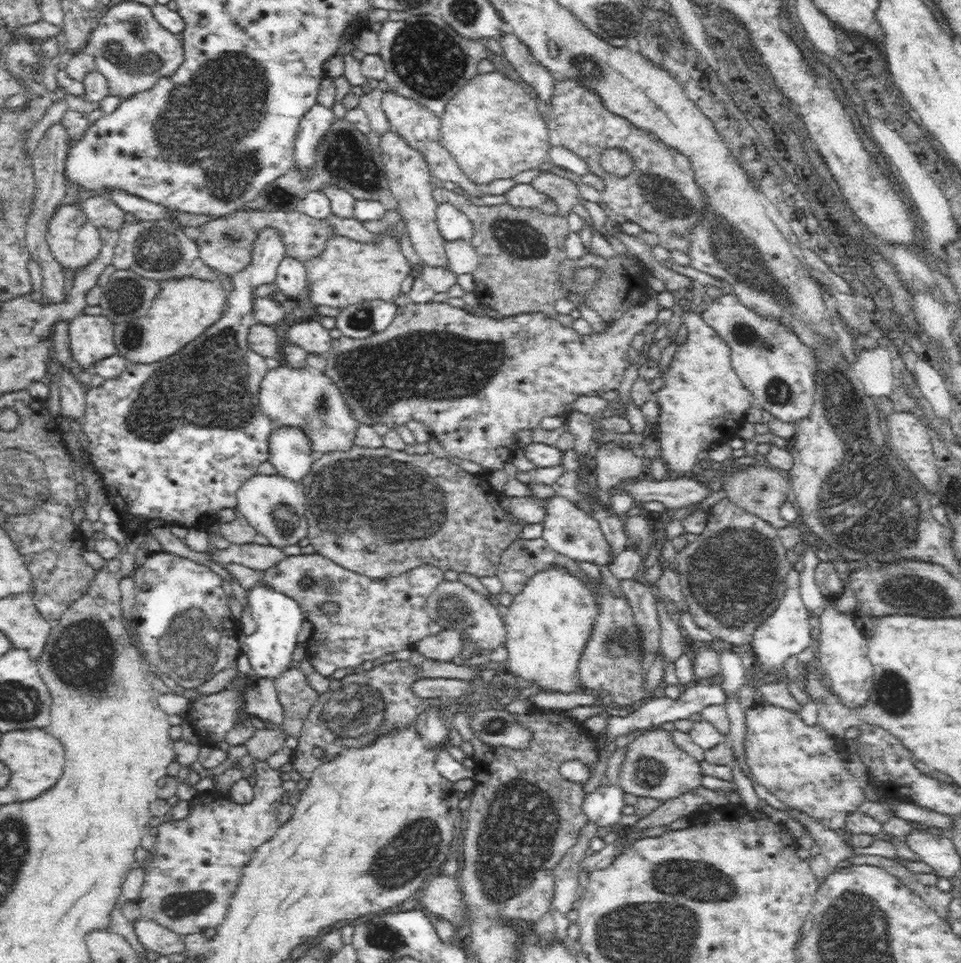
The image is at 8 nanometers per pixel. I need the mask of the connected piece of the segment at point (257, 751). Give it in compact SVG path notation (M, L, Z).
M281 726L274 729L256 730L254 735L245 743L247 753L252 762L266 762L272 758L280 748L284 748L284 742L288 734L284 733Z

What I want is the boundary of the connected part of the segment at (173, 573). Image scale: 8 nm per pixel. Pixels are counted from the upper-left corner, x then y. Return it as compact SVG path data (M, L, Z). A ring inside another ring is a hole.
M160 551L150 553L144 564L135 570L133 580L136 596L130 616L140 643L147 653L148 663L153 668L166 674L183 689L192 690L236 664L242 654L237 635L240 630L238 623L233 620L230 602L224 591L224 578L220 574L194 560Z

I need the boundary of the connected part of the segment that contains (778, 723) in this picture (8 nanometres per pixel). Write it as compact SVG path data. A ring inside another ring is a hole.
M764 703L760 708L746 712L747 735L744 742L746 764L756 783L764 786L774 798L823 824L828 830L840 831L846 827L848 815L859 810L866 800L864 785L853 774L842 768L842 752L838 750L838 737L828 734L819 723L808 725L798 712Z

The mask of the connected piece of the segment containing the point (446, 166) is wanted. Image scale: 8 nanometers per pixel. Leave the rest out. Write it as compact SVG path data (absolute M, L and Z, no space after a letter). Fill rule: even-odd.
M392 91L383 92L381 98L381 107L389 120L389 125L408 146L416 152L419 152L429 166L430 173L440 178L442 183L458 186L468 197L477 197L481 195L506 195L513 190L518 182L512 179L498 180L489 186L472 185L471 181L462 173L458 166L452 164L452 158L447 150L441 145L440 127L441 119L431 114L423 106L420 106L415 100L404 98Z

